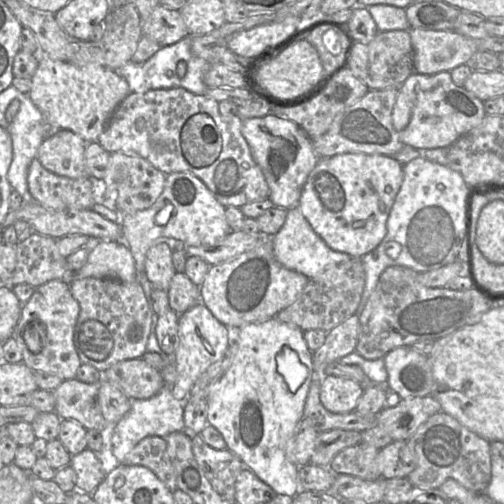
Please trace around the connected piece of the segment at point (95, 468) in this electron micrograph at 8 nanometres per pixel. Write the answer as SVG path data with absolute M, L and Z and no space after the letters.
M88 448L76 455L73 455L69 465L76 473L76 489L88 494L92 494L107 475L102 471L101 463L96 453Z

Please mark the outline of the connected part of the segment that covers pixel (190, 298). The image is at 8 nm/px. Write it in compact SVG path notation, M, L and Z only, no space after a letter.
M176 272L168 290L170 309L181 315L202 303L200 287L184 272Z

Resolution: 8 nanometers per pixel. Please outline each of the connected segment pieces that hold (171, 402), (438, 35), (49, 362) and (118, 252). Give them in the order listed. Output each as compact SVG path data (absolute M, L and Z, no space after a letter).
M164 385L160 391L148 399L131 400L126 415L112 428L112 452L122 464L129 452L147 436L165 437L173 432L185 431L184 401L176 400L170 386Z
M410 28L414 72L432 75L467 64L478 52L476 40L451 30Z
M50 280L34 289L28 301L23 303L20 318L12 338L22 353L22 363L33 371L53 374L62 380L74 379L81 361L74 345L74 328L80 313L80 306L70 291L70 282Z
M100 240L89 251L85 265L74 272L74 279L114 278L131 283L136 280L134 258L123 241Z

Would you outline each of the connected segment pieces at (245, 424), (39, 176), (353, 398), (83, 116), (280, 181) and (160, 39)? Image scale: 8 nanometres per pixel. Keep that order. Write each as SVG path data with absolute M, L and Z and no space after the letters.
M274 317L265 322L239 329L238 347L231 366L212 386L207 395L207 421L223 436L226 448L237 455L275 493L295 497L300 491L298 467L286 455L286 447L297 425L303 419L305 401L315 377L313 352L304 340L304 331Z
M38 158L32 160L27 183L33 199L46 209L78 211L92 209L95 200L89 177L72 179L46 170Z
M324 374L320 385L320 401L332 413L350 413L356 409L364 390L365 386L350 378Z
M39 55L28 95L51 129L72 131L92 143L98 141L113 112L129 92L127 81L117 70L94 63L78 66Z
M271 113L243 120L241 132L254 161L264 174L270 190L268 199L273 202L274 207L290 209L299 206L307 178L320 159L312 141L295 122Z
M156 6L146 19L141 19L143 36L161 47L172 45L189 36L188 28L179 10Z

